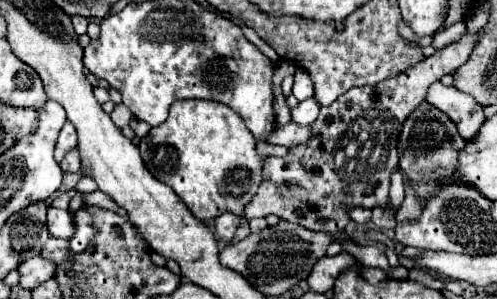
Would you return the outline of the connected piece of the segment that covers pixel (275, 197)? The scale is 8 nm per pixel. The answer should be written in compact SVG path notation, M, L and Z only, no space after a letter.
M465 34L459 42L449 44L443 50L437 50L433 56L425 58L423 62L407 68L407 72L387 78L371 88L351 88L335 104L321 108L317 120L313 122L315 134L307 144L299 144L295 148L289 148L289 152L283 158L267 158L263 162L263 180L259 184L257 194L247 204L243 218L263 218L269 214L279 216L281 220L289 220L295 224L301 224L309 230L319 232L341 232L351 222L349 210L359 208L385 208L389 204L389 180L391 174L399 168L399 154L397 154L397 140L399 140L399 128L403 128L403 120L419 108L419 104L425 102L425 96L429 92L429 86L435 80L441 80L441 76L455 72L471 54L473 44L477 42L477 34Z

